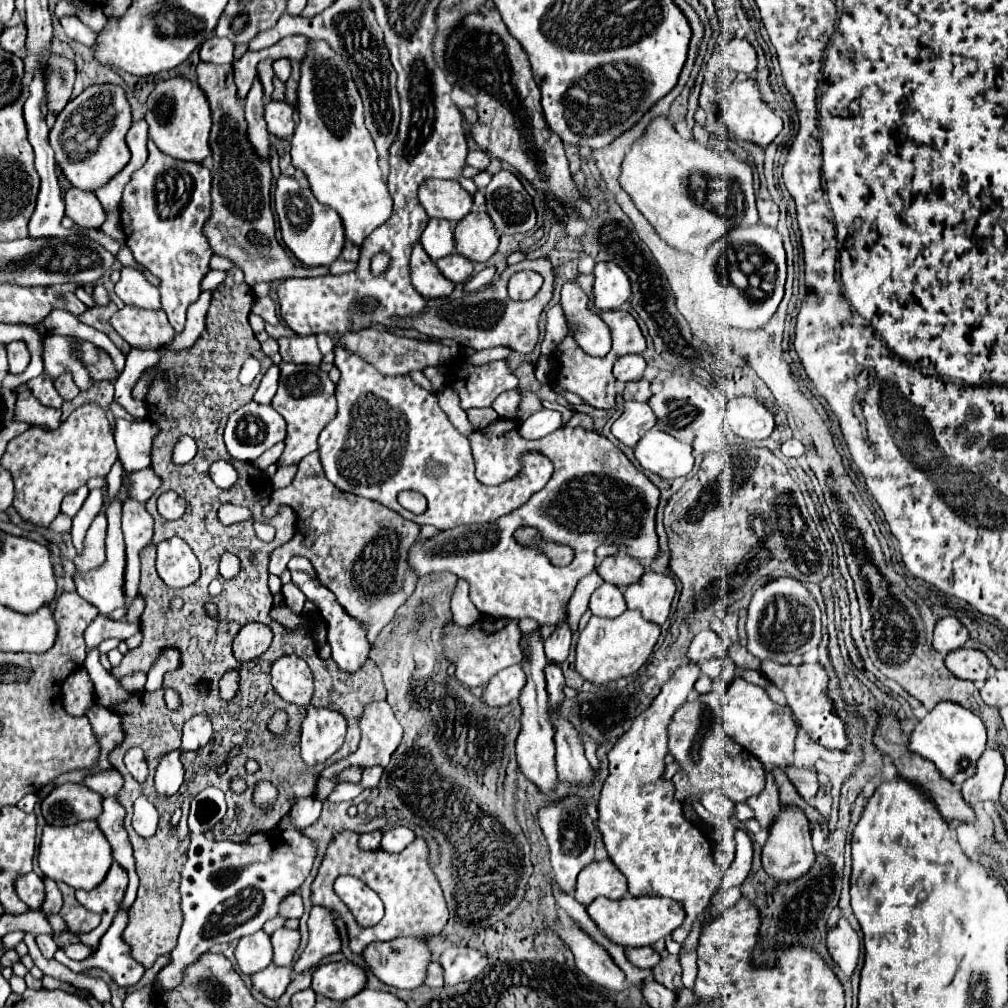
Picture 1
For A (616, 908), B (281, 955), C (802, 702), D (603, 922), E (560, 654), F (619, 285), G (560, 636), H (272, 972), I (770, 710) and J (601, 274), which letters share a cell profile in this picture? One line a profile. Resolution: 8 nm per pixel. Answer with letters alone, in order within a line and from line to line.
A D
B
C
E G
F J
H
I

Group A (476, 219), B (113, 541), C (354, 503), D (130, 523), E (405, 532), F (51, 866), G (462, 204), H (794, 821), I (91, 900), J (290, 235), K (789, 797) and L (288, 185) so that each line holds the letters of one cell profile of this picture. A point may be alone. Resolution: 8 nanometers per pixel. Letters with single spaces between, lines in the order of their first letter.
A
B
C E
D
F
G
H
I
J L
K

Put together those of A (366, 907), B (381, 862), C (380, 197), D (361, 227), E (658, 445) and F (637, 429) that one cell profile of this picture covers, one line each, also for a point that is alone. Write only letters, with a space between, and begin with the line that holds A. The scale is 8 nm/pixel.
A
B
C D
E
F

